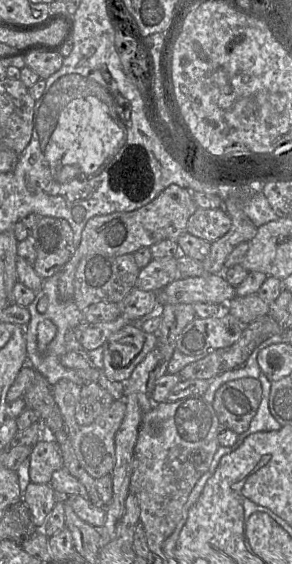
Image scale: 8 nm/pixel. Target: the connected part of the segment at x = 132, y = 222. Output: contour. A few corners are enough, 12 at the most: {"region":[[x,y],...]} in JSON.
{"region":[[171,184],[136,210],[92,217],[61,270],[73,300],[85,256],[133,254],[177,241],[197,208]]}

